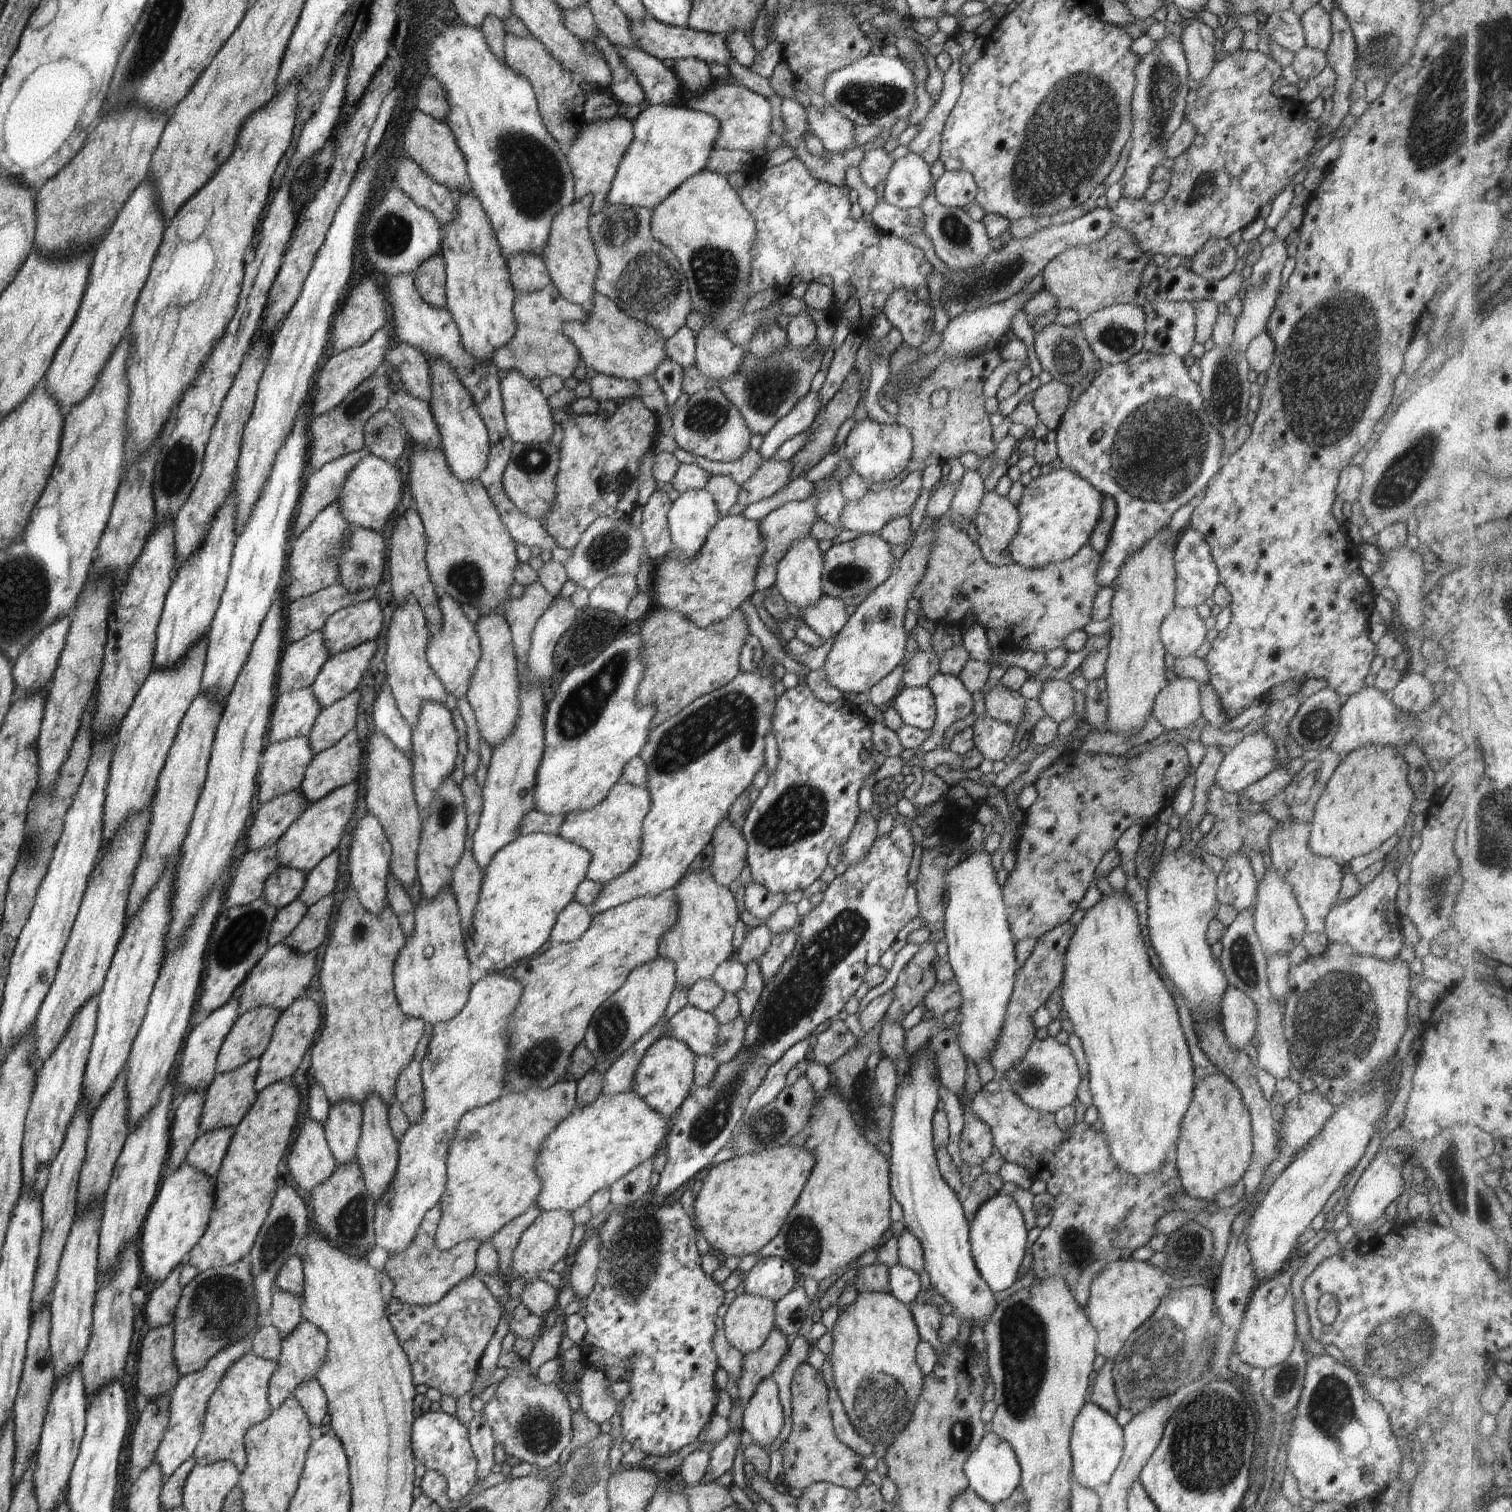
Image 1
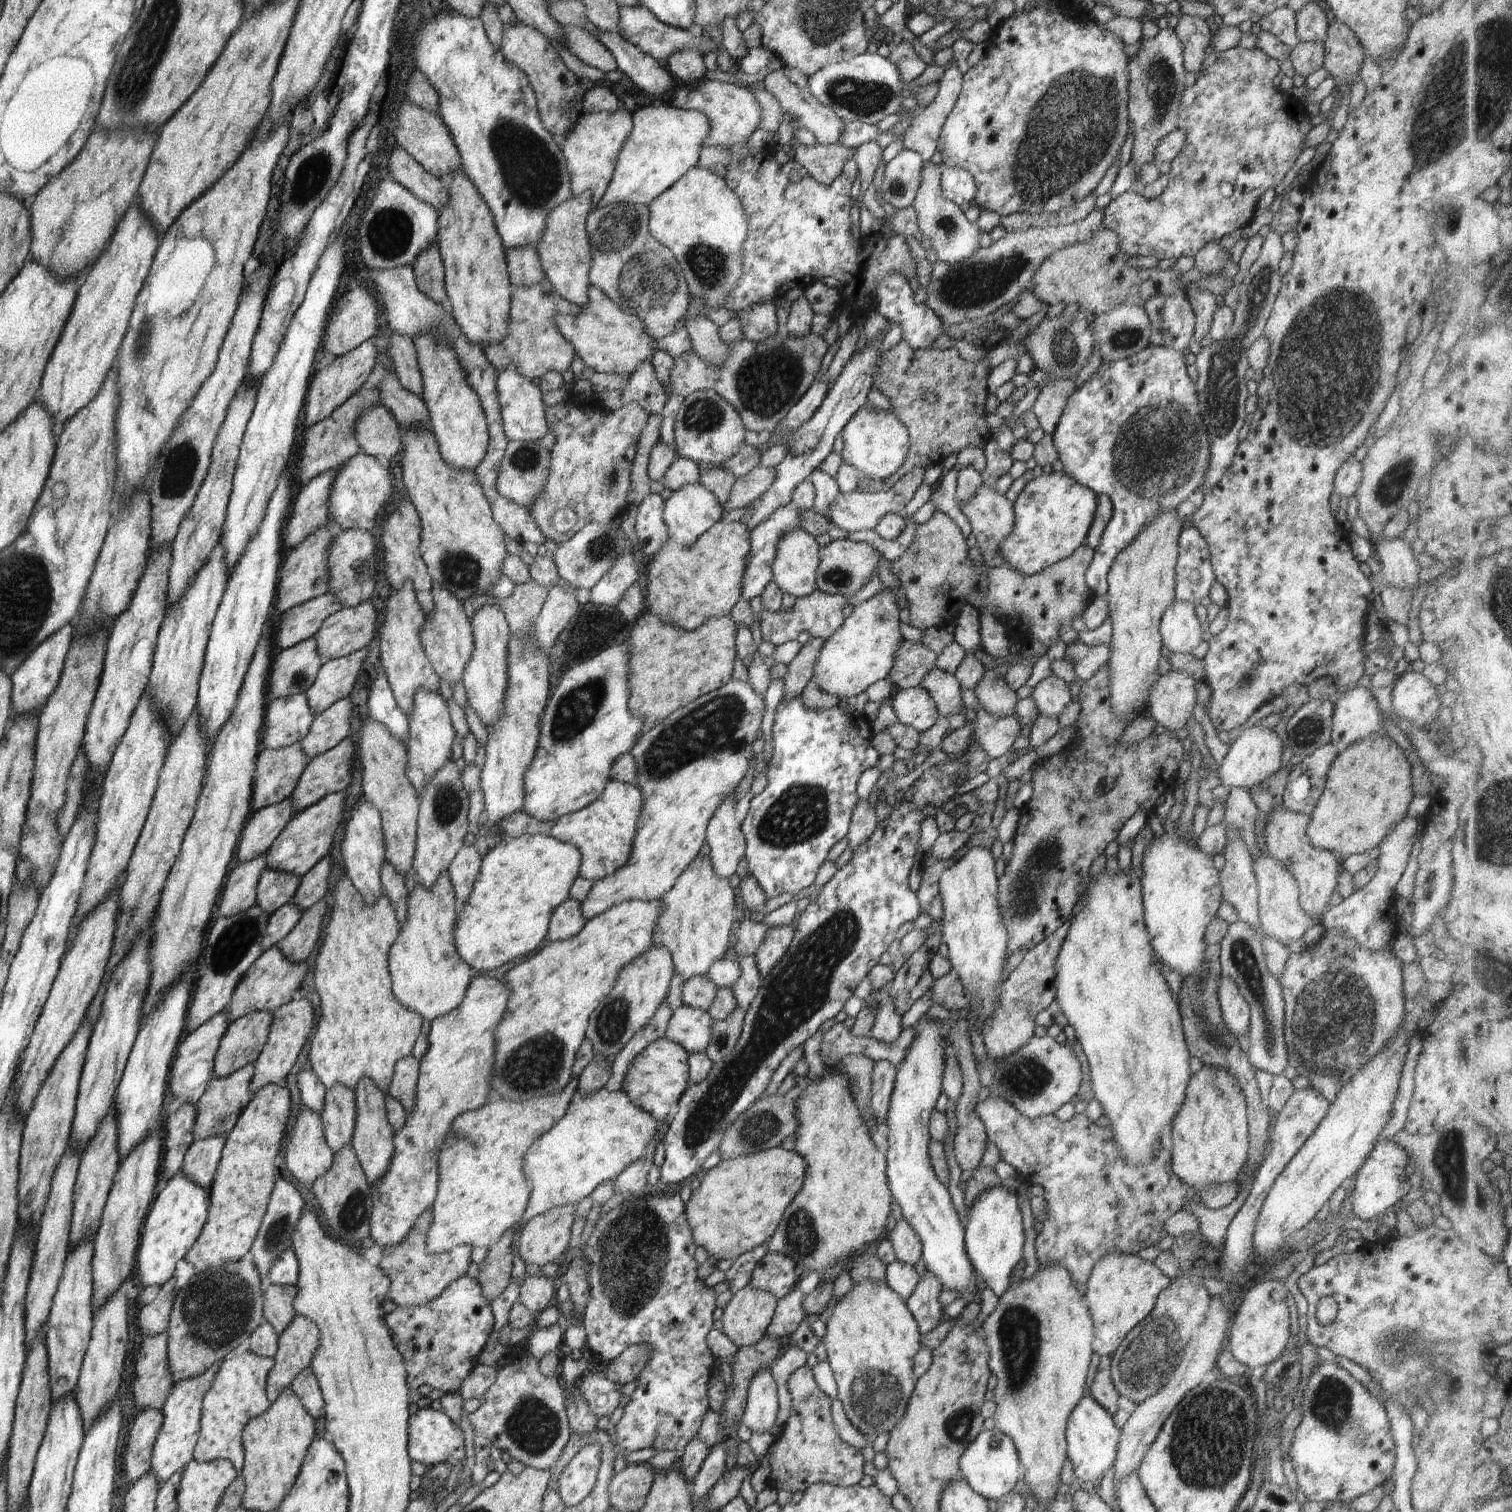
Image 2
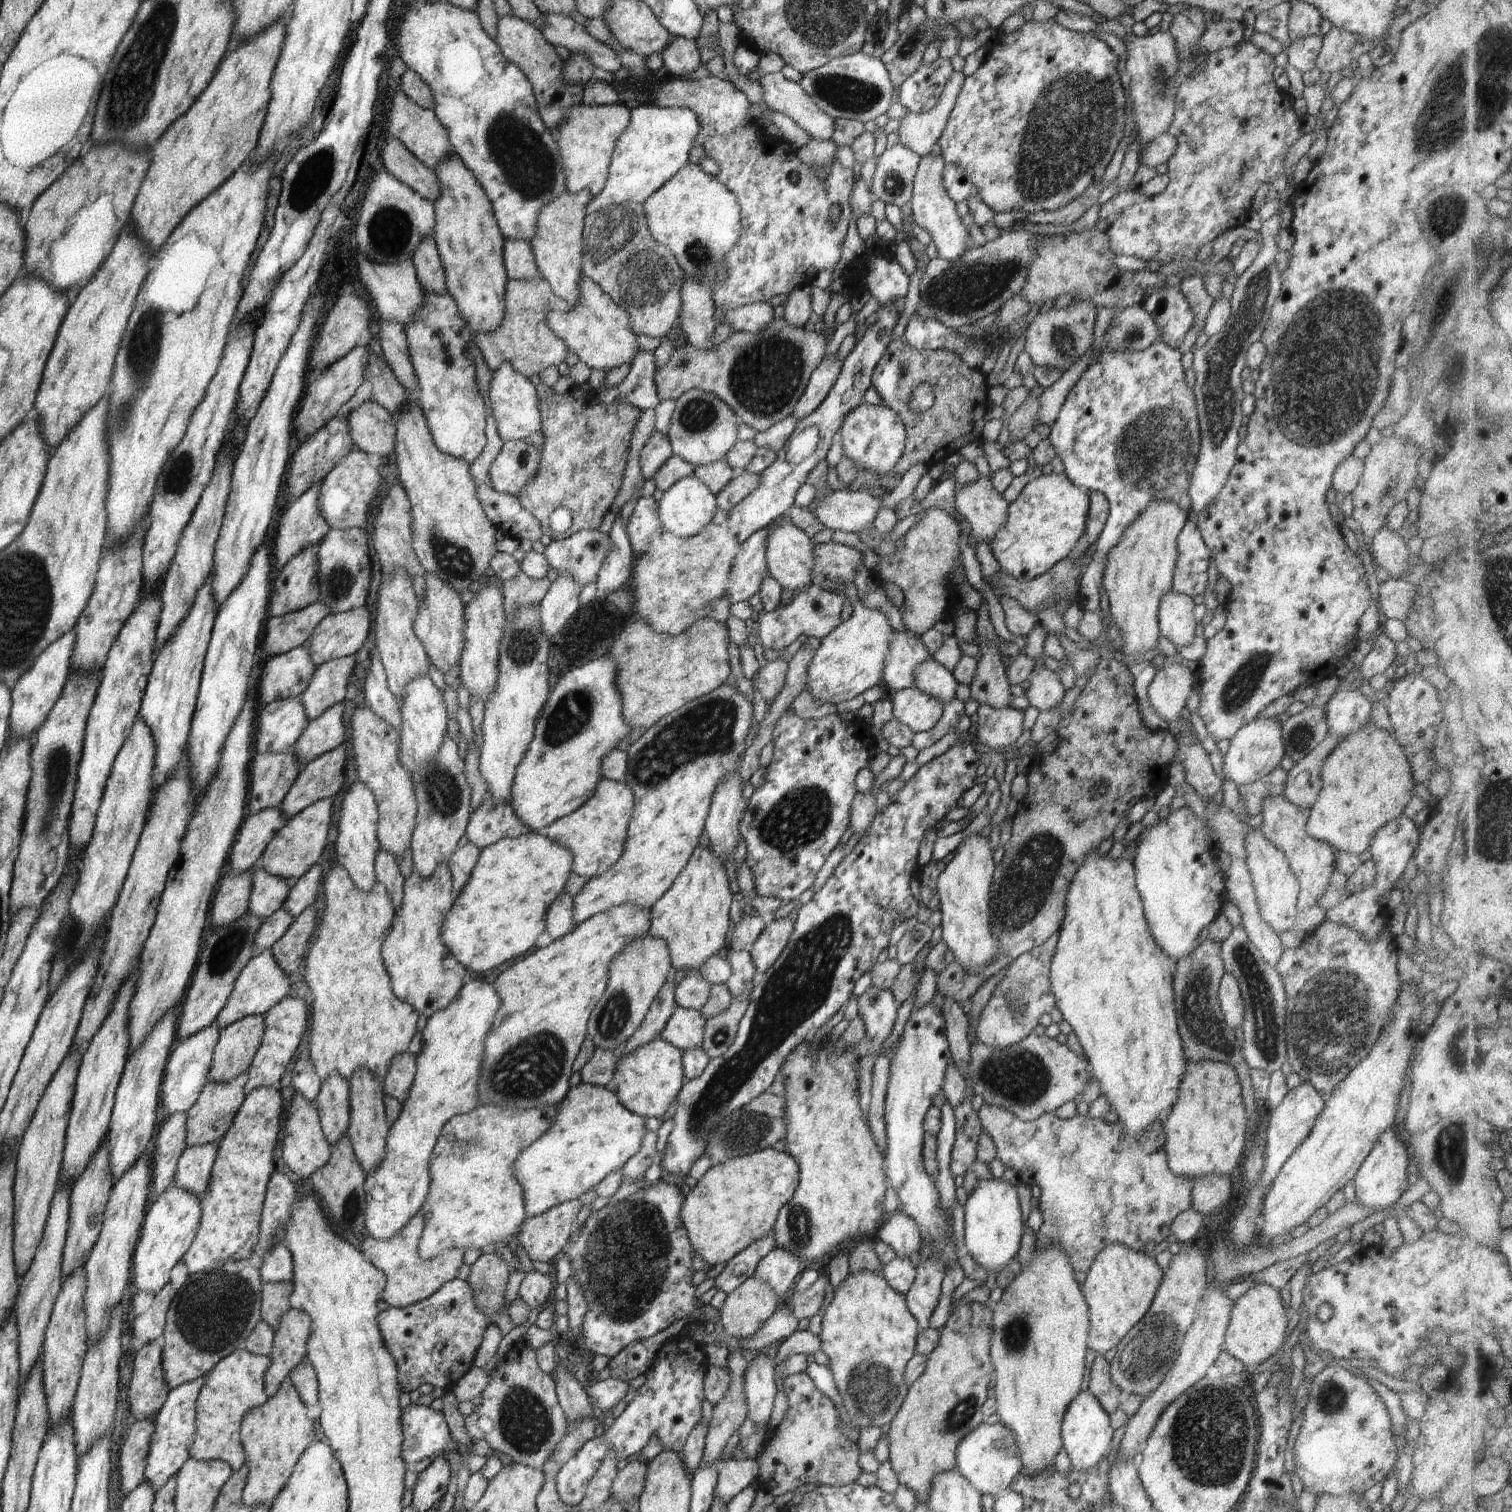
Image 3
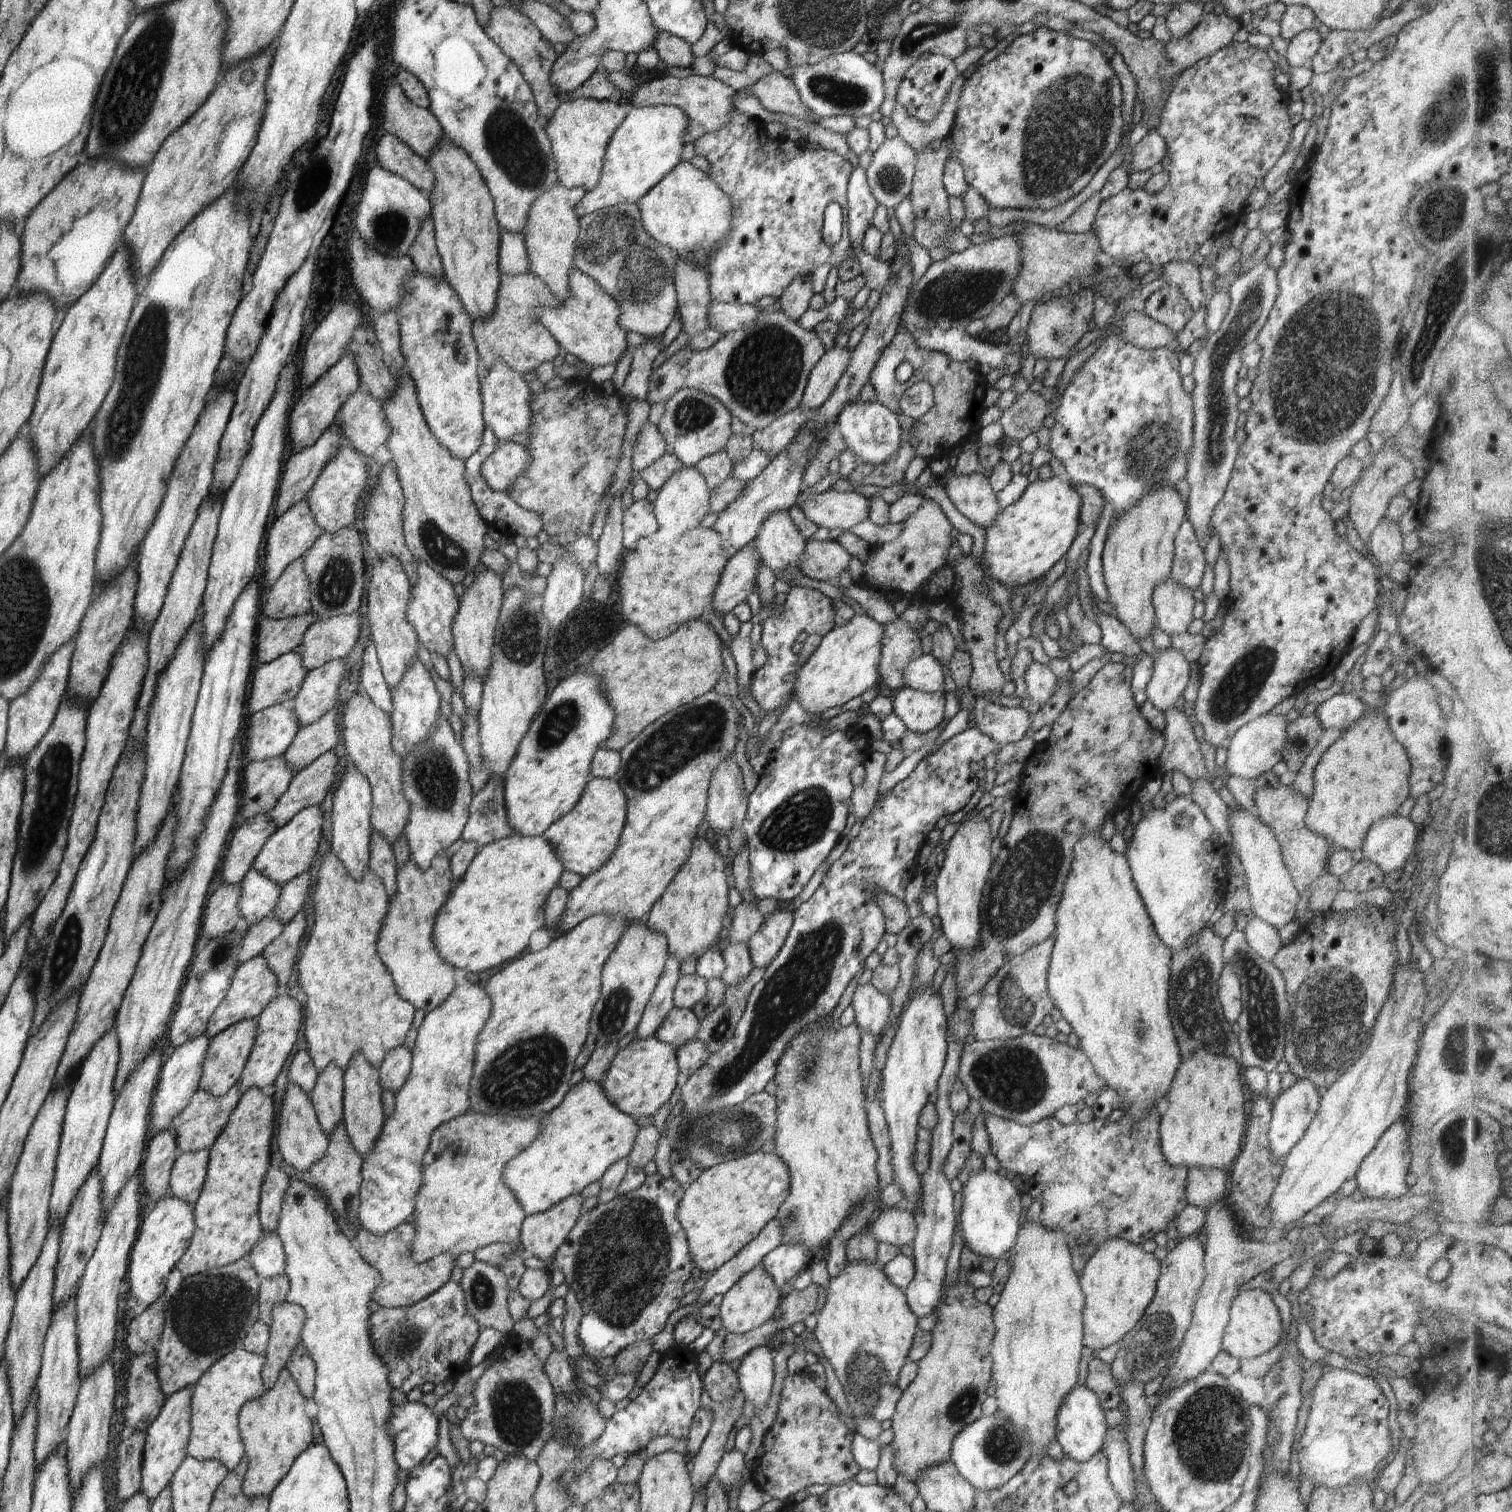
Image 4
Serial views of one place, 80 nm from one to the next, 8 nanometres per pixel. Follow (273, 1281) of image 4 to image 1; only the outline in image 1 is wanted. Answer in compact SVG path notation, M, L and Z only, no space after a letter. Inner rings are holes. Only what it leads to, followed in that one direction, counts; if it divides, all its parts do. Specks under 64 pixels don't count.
M274 1285L271 1309L267 1316L267 1322L276 1327L280 1338L286 1338L304 1319L301 1313L301 1298Z

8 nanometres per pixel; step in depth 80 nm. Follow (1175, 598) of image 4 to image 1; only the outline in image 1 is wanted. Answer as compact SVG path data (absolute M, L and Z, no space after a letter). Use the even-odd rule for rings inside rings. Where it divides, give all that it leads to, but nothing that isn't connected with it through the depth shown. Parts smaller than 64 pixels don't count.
M1176 606L1162 621L1159 633L1165 651L1175 659L1183 659L1194 655L1206 642L1207 631L1197 607Z

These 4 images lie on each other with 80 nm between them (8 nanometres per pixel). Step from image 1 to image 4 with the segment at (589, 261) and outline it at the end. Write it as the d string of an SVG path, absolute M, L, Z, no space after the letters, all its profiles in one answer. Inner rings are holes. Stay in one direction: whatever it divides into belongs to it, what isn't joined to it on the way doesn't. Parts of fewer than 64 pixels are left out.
M560 183L544 190L530 205L527 221L520 232L525 242L529 270L540 277L551 293L561 300L568 298L569 274L575 264L573 254L580 226L580 217L575 213L575 206L586 193L585 188L568 188Z

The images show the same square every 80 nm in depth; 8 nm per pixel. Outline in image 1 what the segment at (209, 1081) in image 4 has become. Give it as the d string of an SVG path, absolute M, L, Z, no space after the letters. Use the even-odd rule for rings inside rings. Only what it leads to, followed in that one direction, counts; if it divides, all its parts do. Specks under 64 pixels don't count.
M256 1007L238 1016L218 1053L216 1072L227 1073L245 1065L249 1060L259 1059L267 1049L268 1043L272 1038L274 1025L280 1013L274 1007Z

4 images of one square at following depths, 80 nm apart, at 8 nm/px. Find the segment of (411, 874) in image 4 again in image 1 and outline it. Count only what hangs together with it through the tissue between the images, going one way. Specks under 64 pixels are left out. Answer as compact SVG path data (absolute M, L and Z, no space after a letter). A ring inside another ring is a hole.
M444 885L435 899L423 896L413 905L414 932L395 956L393 983L401 1011L412 1018L435 1025L455 1017L468 1002L474 983L466 956L459 908L451 890Z

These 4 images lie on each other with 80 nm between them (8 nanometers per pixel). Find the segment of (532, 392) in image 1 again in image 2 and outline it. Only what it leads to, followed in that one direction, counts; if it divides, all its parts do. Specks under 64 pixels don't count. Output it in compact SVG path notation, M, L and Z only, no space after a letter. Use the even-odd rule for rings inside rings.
M516 365L498 373L495 389L503 431L509 441L538 441L548 432L543 392L530 379L518 374Z

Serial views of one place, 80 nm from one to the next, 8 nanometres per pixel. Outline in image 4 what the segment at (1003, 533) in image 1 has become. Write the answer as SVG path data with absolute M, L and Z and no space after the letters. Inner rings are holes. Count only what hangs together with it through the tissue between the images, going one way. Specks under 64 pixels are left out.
M953 469L946 477L944 490L956 510L986 530L1002 512L988 478L979 472L958 475Z

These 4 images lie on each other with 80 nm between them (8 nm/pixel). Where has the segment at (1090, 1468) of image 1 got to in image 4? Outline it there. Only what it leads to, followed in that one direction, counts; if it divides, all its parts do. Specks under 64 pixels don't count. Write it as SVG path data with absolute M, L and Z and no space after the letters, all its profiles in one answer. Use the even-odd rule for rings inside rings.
M1074 1385L1062 1399L1056 1415L1055 1438L1063 1453L1076 1462L1086 1462L1100 1452L1109 1426L1104 1417L1099 1398L1088 1387Z

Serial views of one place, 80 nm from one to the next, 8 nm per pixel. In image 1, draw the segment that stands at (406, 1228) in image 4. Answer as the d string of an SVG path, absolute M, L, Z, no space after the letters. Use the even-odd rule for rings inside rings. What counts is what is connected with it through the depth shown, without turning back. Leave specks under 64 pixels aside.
M440 1203L433 1206L422 1219L418 1232L411 1245L403 1252L389 1254L383 1271L393 1280L392 1296L402 1304L431 1305L438 1302L455 1284L472 1277L477 1268L476 1253L480 1243L476 1241L459 1242L450 1250L440 1250L435 1243L435 1232L440 1222Z

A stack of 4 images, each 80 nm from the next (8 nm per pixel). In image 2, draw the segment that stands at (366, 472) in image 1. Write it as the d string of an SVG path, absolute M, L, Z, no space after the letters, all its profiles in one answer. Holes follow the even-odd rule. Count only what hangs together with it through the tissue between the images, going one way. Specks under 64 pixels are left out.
M358 453L341 465L335 474L327 500L327 515L344 530L362 528L372 532L370 534L378 534L380 522L376 522L376 518L394 496L395 490L388 469L382 468L373 456Z

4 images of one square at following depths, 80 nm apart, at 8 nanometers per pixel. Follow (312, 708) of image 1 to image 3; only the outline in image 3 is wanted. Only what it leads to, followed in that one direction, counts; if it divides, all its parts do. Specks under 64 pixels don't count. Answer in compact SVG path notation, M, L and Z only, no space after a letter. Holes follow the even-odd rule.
M299 698L271 702L259 708L254 728L254 753L284 753L309 723Z

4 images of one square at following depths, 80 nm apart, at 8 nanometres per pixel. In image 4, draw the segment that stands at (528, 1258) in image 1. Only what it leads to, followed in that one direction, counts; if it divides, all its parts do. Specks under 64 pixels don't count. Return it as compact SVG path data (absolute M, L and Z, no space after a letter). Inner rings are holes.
M578 1193L544 1212L525 1218L519 1236L525 1255L536 1256L550 1265L556 1251L583 1213L583 1200L582 1194Z

